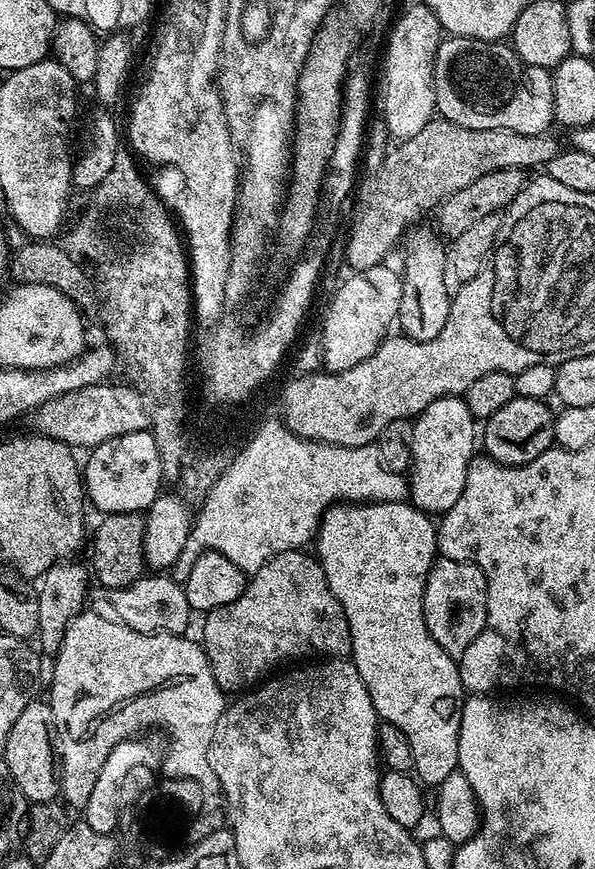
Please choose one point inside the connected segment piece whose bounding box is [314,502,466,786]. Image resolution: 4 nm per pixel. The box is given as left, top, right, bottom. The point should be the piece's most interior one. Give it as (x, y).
(376, 557)

